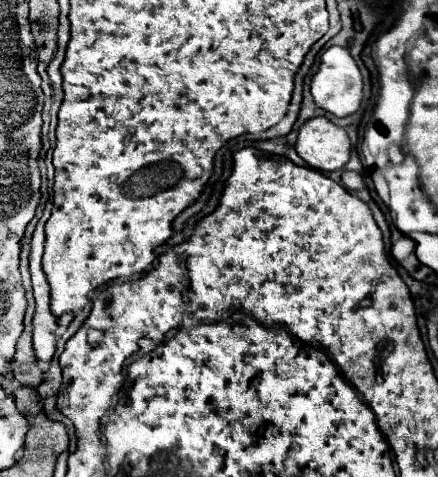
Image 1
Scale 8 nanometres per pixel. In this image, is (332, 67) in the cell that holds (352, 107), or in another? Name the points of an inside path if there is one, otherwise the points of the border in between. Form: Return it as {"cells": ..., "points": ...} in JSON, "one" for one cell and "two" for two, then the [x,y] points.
{"cells":"one","points":[[337,89]]}

